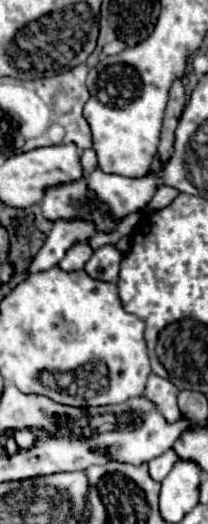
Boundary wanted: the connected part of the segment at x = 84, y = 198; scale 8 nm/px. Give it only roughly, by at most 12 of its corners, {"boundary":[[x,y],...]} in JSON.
{"boundary":[[93,149],[81,151],[81,179],[49,187],[41,213],[57,219],[93,223],[111,233],[121,219],[87,187],[97,169]]}

